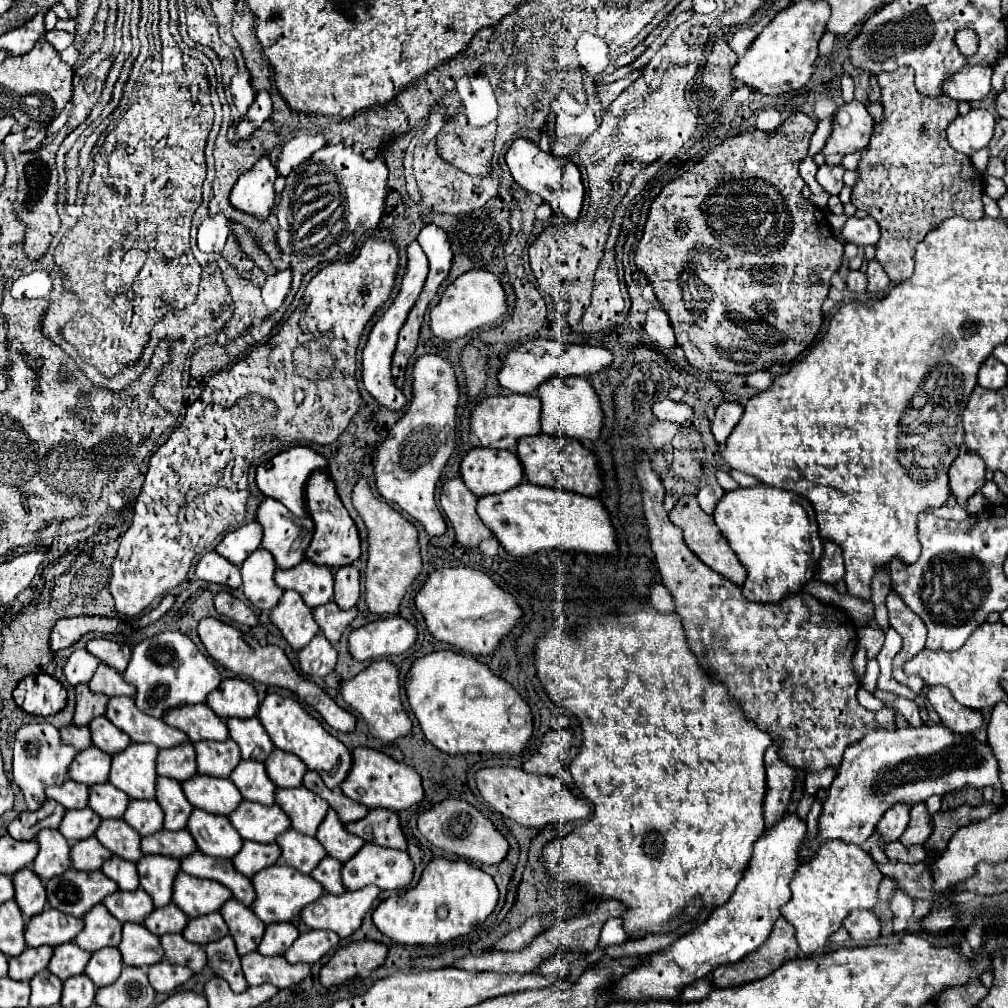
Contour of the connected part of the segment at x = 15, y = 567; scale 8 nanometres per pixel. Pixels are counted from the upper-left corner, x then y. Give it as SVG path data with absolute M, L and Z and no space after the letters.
M27 552L11 562L1 564L1 604L9 604L21 590L25 590L33 576L37 574L39 564L45 560L43 552Z

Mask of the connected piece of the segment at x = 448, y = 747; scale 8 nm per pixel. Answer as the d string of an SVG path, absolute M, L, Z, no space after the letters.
M439 650L439 652L431 652L425 654L421 658L417 658L407 674L407 700L409 706L413 710L413 714L417 716L421 730L425 734L425 738L437 746L439 750L443 750L445 754L519 754L531 732L533 732L533 716L531 710L527 706L527 702L513 690L513 686L509 682L505 682L503 678L495 676L485 664L477 662L473 656L461 654L461 652L453 652L453 650Z

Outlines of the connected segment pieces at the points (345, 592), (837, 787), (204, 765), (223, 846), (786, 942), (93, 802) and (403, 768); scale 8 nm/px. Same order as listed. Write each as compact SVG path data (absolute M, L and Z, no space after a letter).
M343 566L335 572L335 598L341 610L349 610L359 600L359 570L355 566Z
M935 722L919 728L873 730L867 738L845 750L837 776L823 800L823 812L817 822L819 834L809 846L805 846L807 858L801 858L801 862L809 860L819 846L829 840L861 846L873 834L879 818L895 804L913 806L925 802L933 794L945 796L953 790L985 786L1001 790L999 764L991 746L979 742L973 734L957 734Z
M201 740L195 744L195 752L197 752L197 772L217 778L229 778L231 770L241 760L239 746L233 740L223 742Z
M195 808L189 816L187 828L197 844L197 848L215 858L233 858L239 850L243 840L235 834L231 822L225 816L209 814L205 810Z
M779 918L773 926L771 936L759 950L745 956L737 964L715 968L711 972L711 984L715 988L729 988L759 980L775 972L779 966L783 966L787 960L795 958L797 954L799 946L795 940L795 930L785 918Z
M95 784L89 788L89 808L101 818L123 818L123 810L129 804L129 796L119 788L105 784Z
M355 748L353 750L351 770L339 788L347 798L367 806L369 810L371 808L387 808L387 810L399 812L399 810L407 810L409 806L423 800L423 786L421 786L419 774L413 768L409 768L407 764L395 762L387 754L381 754L371 748Z

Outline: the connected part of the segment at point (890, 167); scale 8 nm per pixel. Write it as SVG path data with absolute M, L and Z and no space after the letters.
M897 68L893 72L879 72L877 82L881 86L881 104L883 104L883 120L875 124L871 134L869 148L861 154L857 168L857 184L853 186L851 202L865 210L879 222L881 238L875 244L875 260L883 266L891 282L899 284L913 274L913 256L915 246L937 228L943 220L951 216L961 216L967 220L979 220L985 216L983 212L983 176L973 168L969 156L959 154L947 142L945 130L951 120L959 116L957 102L947 98L927 98L915 88L915 72L911 68Z

